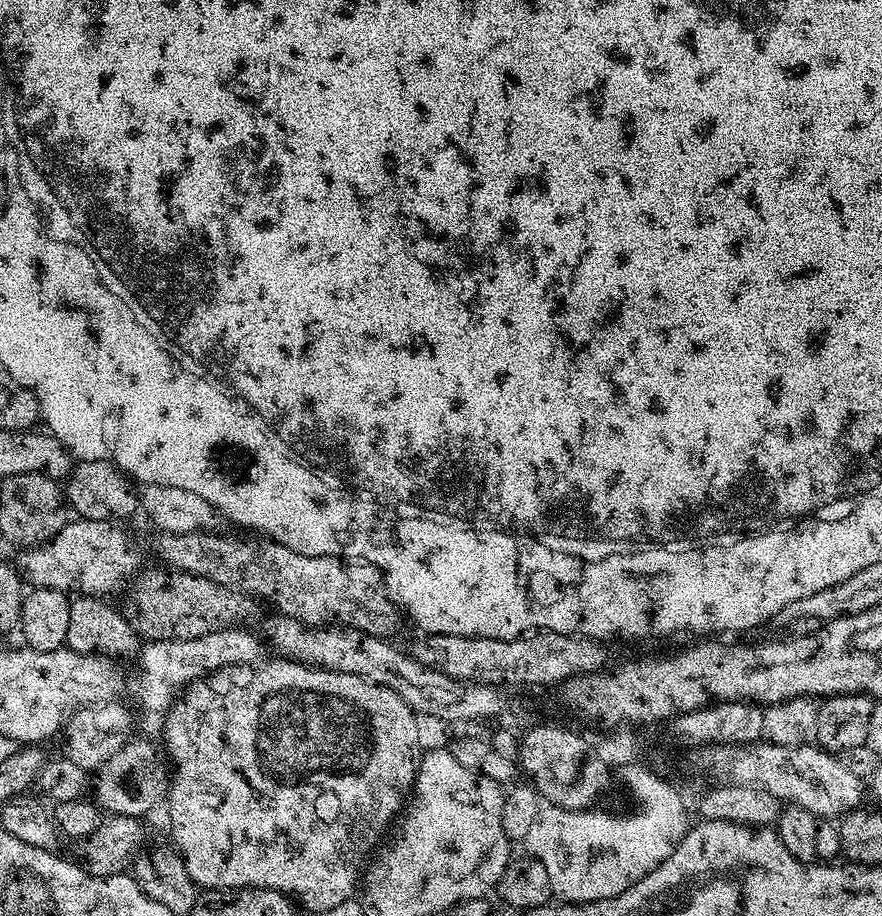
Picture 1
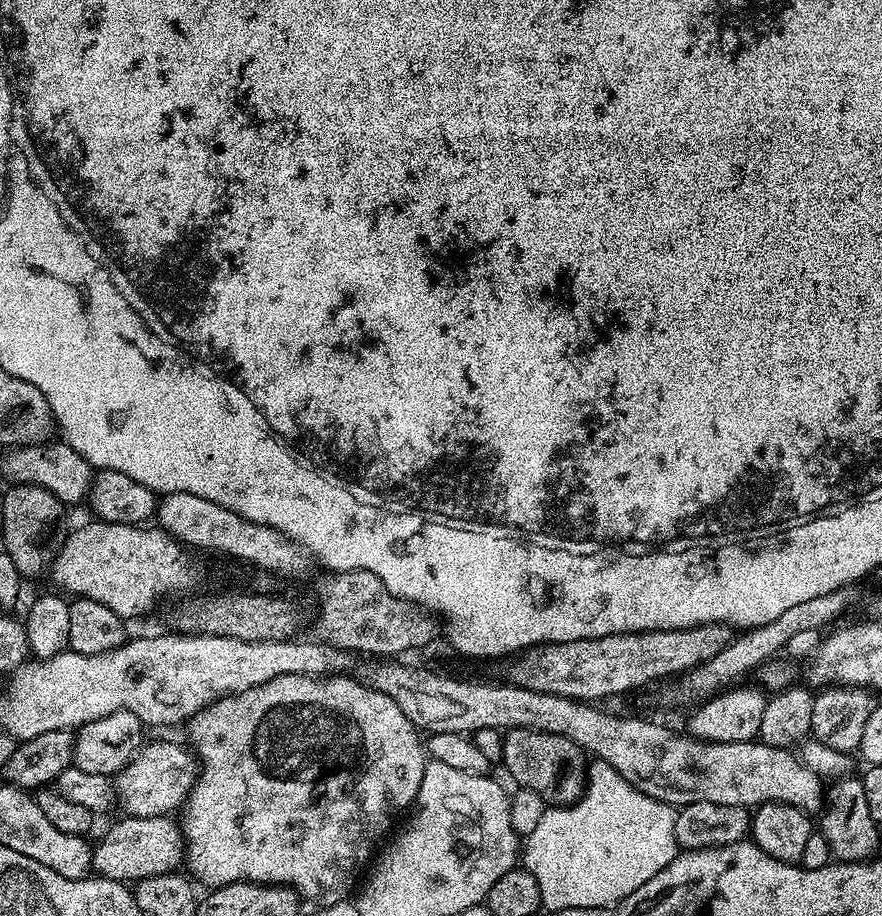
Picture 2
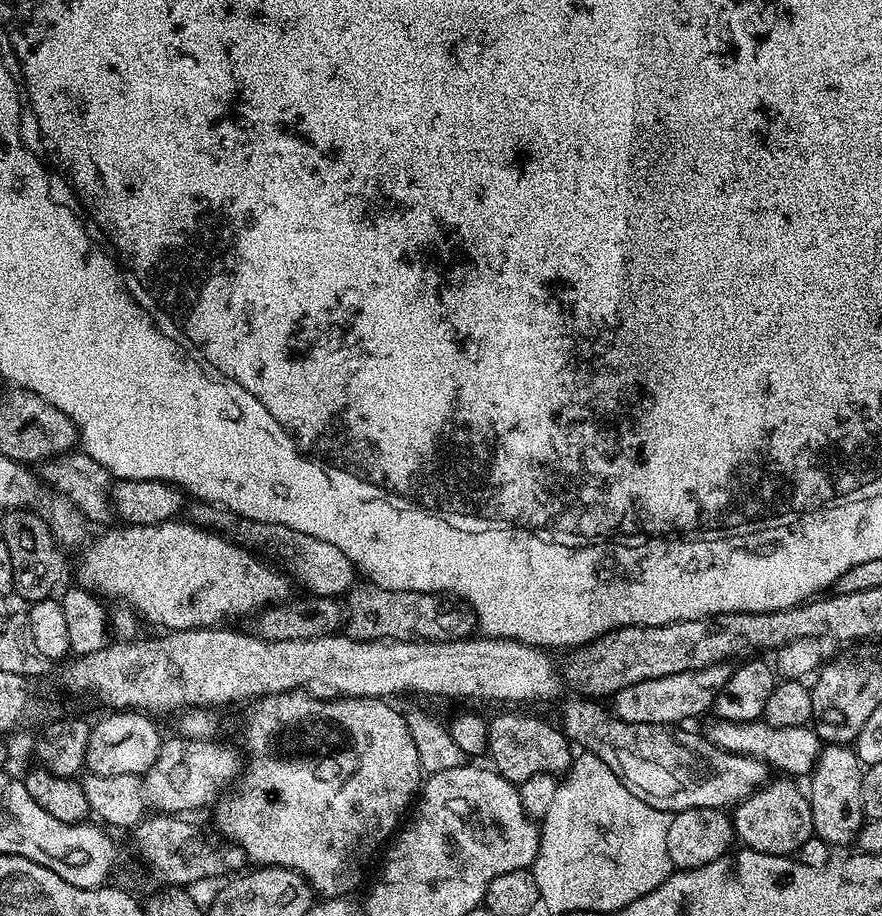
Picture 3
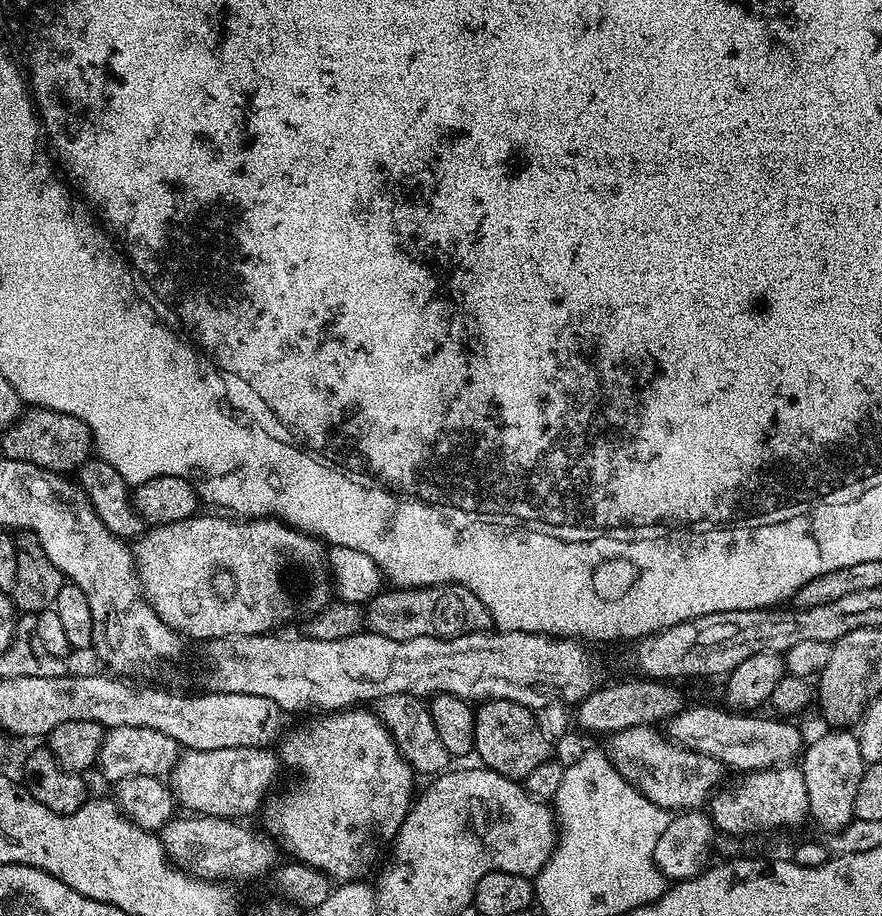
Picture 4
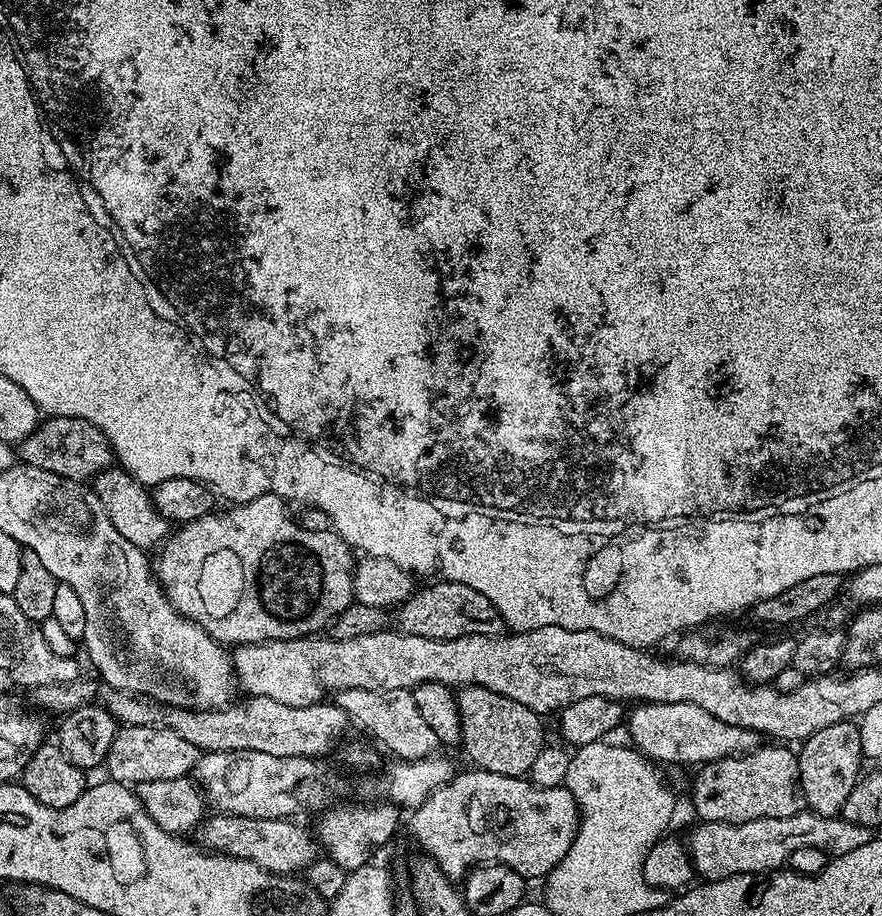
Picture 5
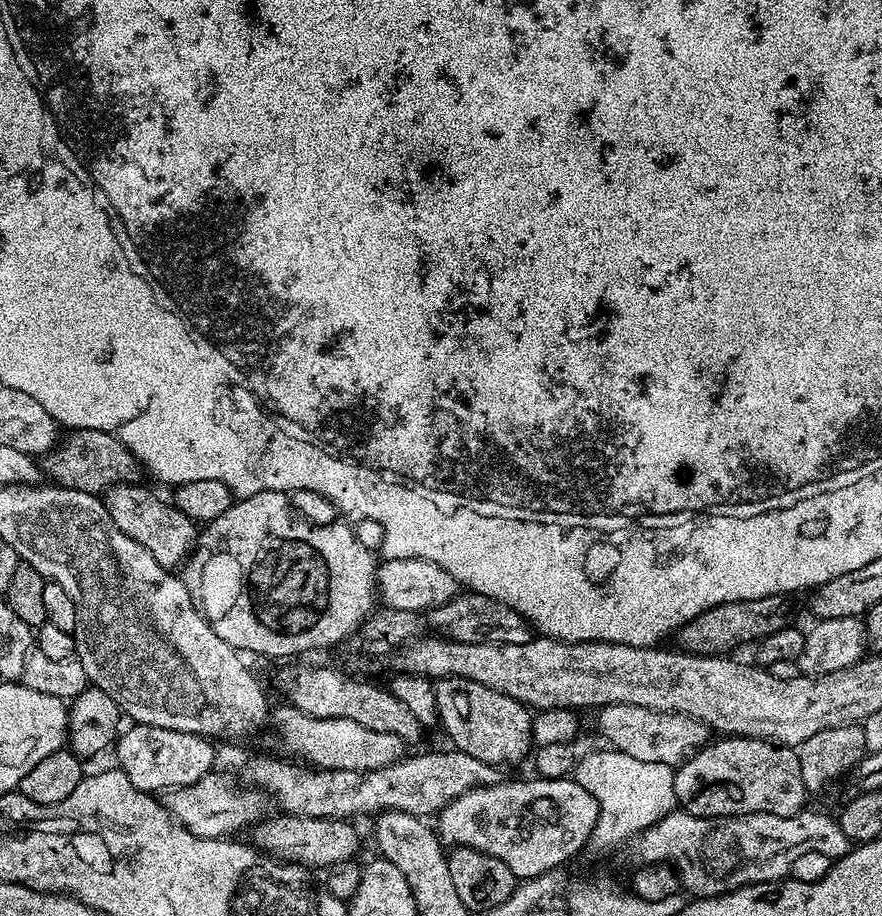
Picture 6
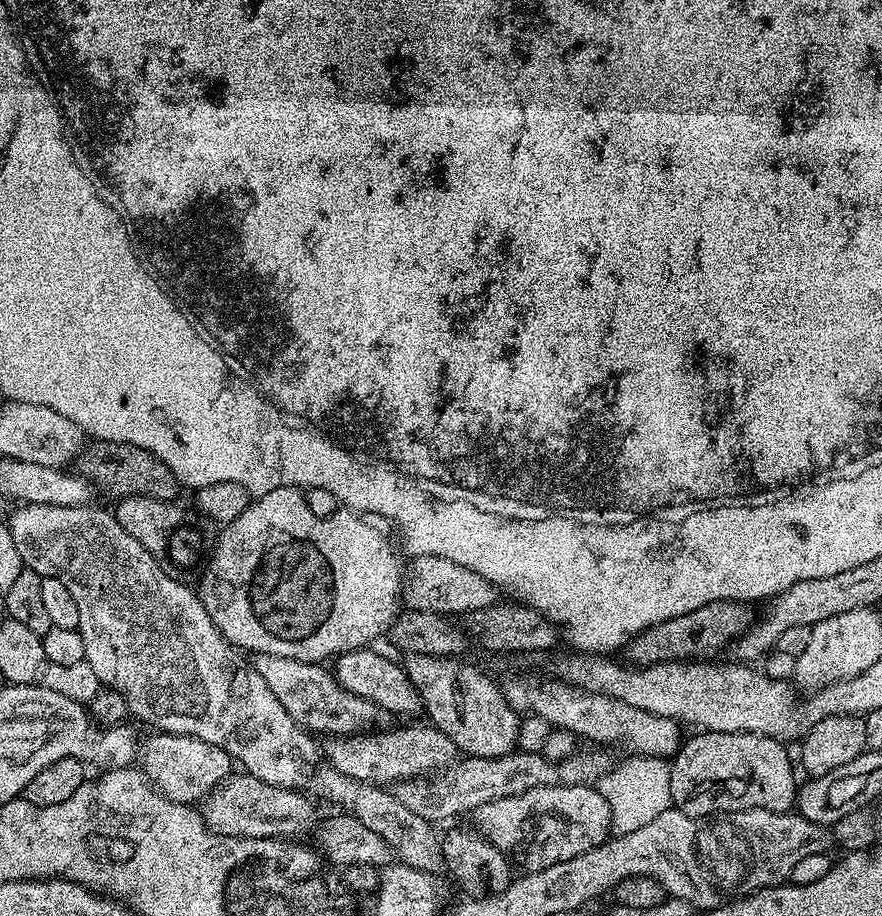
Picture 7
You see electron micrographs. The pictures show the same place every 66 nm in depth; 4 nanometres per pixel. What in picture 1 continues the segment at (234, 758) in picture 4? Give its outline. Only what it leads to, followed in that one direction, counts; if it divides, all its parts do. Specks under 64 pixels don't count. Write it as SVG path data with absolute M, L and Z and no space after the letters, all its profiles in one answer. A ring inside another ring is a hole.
M134 740L98 769L91 781L90 792L105 813L144 818L159 800L161 803L165 799L170 783L170 768L165 753L157 745L156 749L148 740Z

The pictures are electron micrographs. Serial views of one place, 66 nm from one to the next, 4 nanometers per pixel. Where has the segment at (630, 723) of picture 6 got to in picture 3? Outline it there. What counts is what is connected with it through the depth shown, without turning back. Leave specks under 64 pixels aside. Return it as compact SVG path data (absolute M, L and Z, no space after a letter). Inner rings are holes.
M762 718L734 722L733 720L713 719L711 725L704 730L705 739L727 752L742 753L766 761L773 769L784 770L785 775L801 778L807 777L816 767L816 759L820 757L822 741L811 726L774 727Z

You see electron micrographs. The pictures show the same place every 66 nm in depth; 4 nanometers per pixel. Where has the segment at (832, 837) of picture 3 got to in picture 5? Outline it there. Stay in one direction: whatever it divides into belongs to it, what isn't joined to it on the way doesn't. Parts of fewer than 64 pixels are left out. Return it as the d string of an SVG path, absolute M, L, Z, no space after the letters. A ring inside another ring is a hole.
M846 719L842 722L834 722L834 726L822 726L822 730L818 730L799 745L798 759L800 761L800 785L804 791L805 805L820 816L841 815L846 798L854 790L855 784L858 783L862 775L860 764L862 765L864 755L862 754L859 723Z

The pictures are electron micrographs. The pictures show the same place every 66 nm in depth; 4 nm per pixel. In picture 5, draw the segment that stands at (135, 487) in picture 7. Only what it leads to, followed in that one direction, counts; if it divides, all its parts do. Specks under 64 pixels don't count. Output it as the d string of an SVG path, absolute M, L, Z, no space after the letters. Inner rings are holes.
M48 416L41 419L31 434L19 441L18 460L38 470L50 470L50 474L58 474L58 478L81 482L91 481L102 470L114 464L112 447L106 434L102 434L94 422L73 416Z

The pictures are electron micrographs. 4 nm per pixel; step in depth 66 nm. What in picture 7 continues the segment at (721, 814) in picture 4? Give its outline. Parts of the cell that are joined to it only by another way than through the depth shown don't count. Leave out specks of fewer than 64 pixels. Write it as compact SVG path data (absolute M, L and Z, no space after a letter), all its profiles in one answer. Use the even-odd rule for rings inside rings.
M700 730L683 741L670 763L670 798L672 807L688 816L715 816L717 812L742 810L770 810L792 812L796 803L798 779L792 760L783 743L773 736L759 736L749 732L710 732Z

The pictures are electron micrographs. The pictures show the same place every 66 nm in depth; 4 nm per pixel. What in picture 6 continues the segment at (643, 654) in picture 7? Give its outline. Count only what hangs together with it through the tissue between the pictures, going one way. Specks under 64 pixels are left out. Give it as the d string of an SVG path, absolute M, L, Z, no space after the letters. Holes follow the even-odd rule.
M783 595L719 604L683 624L680 631L675 633L674 640L680 643L677 644L679 651L691 652L694 656L723 656L735 653L735 648L740 648L743 644L755 645L770 634L789 627L788 600L789 597Z

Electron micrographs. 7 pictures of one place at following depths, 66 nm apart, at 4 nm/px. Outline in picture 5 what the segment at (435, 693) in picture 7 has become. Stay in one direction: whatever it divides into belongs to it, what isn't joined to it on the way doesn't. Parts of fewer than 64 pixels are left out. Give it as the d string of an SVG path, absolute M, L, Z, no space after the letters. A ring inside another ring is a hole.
M464 686L455 693L458 714L461 716L460 744L477 769L499 776L527 777L534 766L534 758L546 746L544 730L540 726L541 713L514 702L494 690L478 686Z

